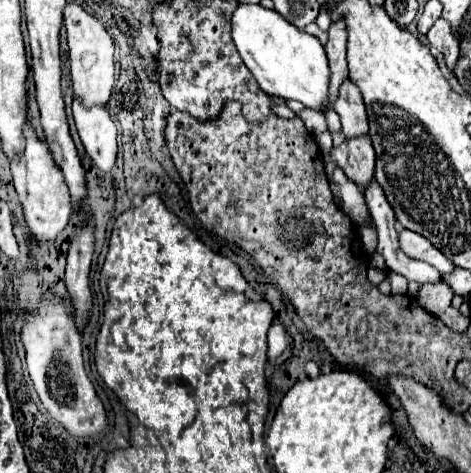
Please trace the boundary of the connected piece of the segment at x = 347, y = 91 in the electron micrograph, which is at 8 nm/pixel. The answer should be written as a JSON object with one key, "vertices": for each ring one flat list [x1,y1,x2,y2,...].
{"vertices":[[345,80,341,84,333,110,339,114,341,124,343,124,343,134,347,138,363,136,369,132,367,112,365,112,365,104,361,100,361,92,351,80]]}

